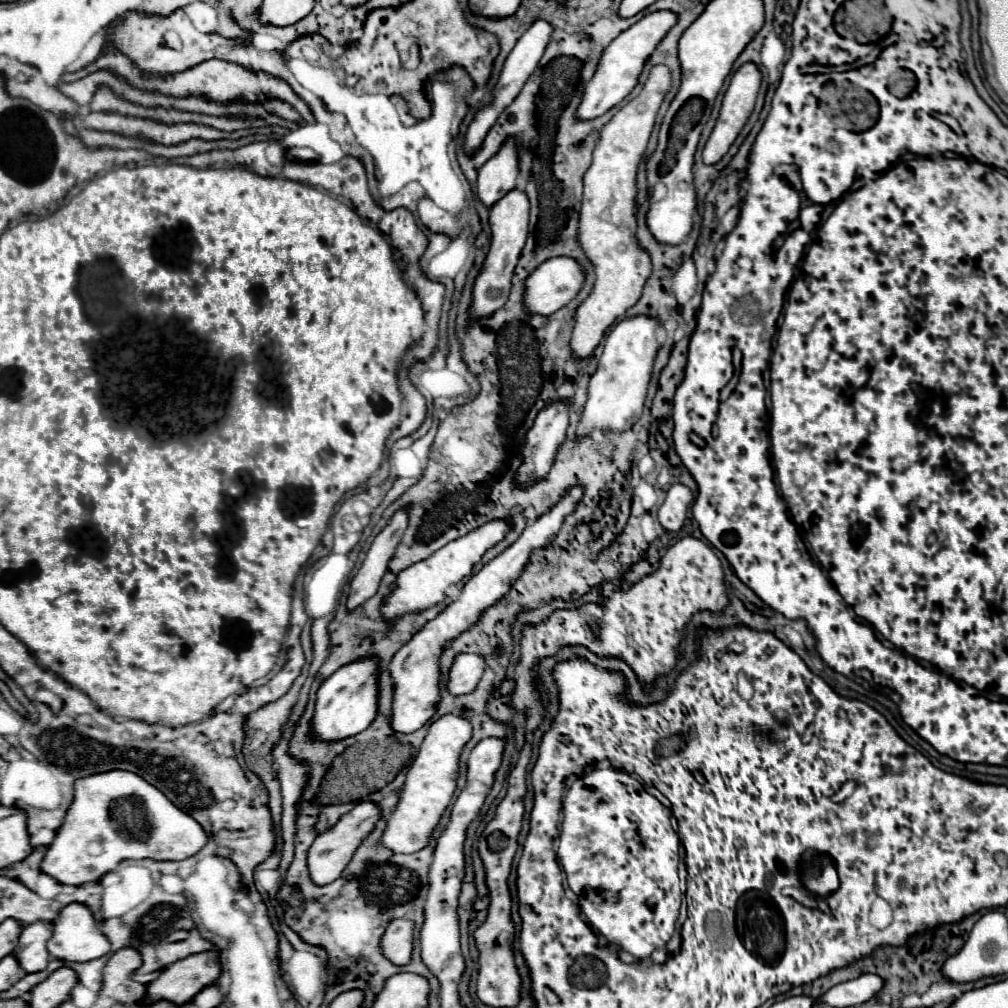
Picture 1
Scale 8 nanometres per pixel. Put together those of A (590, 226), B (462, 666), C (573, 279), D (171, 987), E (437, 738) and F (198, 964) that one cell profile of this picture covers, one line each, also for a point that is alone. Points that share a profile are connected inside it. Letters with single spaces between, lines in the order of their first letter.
A
B
C
D F
E

